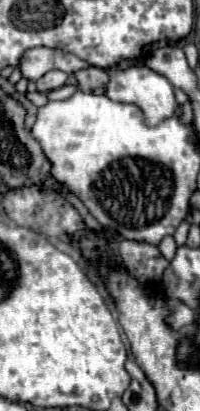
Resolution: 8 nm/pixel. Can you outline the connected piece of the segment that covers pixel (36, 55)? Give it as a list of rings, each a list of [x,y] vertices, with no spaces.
[[[33,47],[33,49],[25,51],[25,55],[21,57],[21,63],[19,63],[21,75],[29,81],[37,81],[41,75],[45,75],[51,69],[59,69],[65,73],[77,73],[87,67],[91,67],[91,65],[85,63],[83,59],[75,57],[73,53],[67,53],[61,49],[49,49],[49,47]]]

